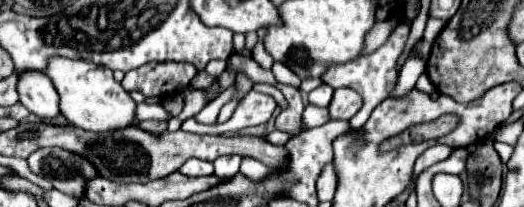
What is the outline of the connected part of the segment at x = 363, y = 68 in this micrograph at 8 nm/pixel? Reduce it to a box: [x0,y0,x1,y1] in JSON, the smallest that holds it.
[321,24,410,128]

